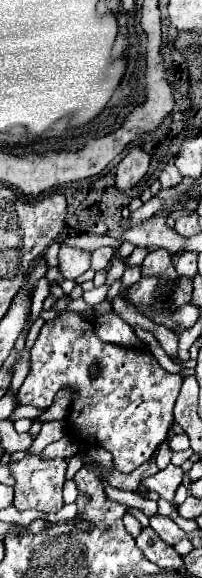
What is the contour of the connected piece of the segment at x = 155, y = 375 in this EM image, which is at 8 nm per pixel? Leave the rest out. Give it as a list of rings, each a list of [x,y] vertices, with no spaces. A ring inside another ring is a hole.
[[[64,313],[44,323],[30,353],[32,367],[20,387],[20,403],[50,407],[52,397],[64,385],[70,385],[72,409],[68,415],[68,433],[80,443],[94,443],[108,449],[118,471],[132,473],[166,441],[174,423],[172,409],[182,387],[182,377],[164,371],[152,355],[102,343],[94,333],[94,325],[78,313]],[[92,363],[100,365],[96,379],[90,379]]]

